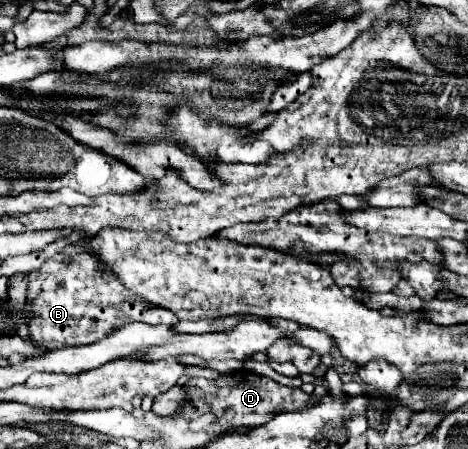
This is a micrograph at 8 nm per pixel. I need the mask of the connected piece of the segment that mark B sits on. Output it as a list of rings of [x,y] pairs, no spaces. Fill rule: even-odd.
[[[83,242],[65,246],[63,252],[55,254],[39,270],[29,274],[27,300],[33,304],[31,308],[35,314],[35,320],[29,322],[29,336],[49,350],[95,342],[131,320],[147,324],[167,324],[169,320],[169,326],[179,322],[175,314],[169,314],[167,318],[163,308],[151,306],[133,296],[127,288],[121,288],[119,280],[109,272],[105,274],[101,262],[85,250]]]

